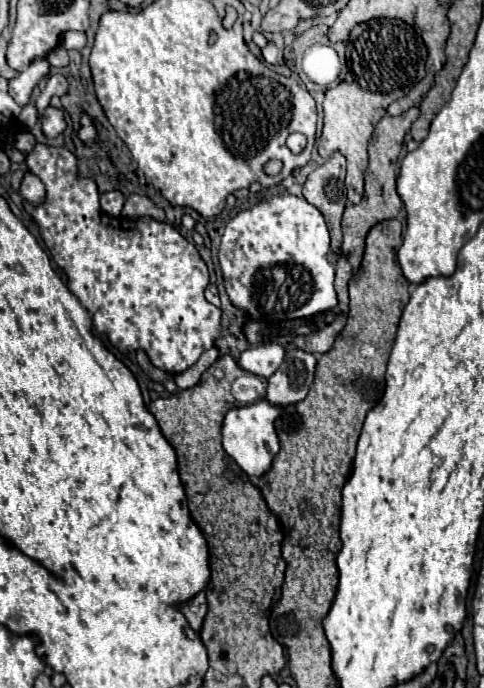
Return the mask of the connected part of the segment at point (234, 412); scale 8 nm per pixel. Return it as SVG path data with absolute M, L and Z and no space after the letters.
M262 398L250 406L232 408L224 416L222 446L248 476L262 476L270 468L272 458L280 448L276 430L274 430L274 420L278 418L278 414L280 414L280 406L274 406L266 402L266 398Z

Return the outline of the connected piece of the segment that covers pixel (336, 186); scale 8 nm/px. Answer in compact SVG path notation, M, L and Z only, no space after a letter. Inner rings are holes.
M336 152L322 166L318 166L308 174L308 180L302 190L304 198L324 214L330 230L332 252L336 254L340 252L342 246L340 220L346 206L344 174L346 174L346 158L340 152Z

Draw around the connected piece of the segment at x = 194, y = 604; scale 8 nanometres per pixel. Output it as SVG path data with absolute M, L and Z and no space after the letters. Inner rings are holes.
M198 592L194 598L190 598L190 600L180 604L180 612L186 616L186 620L190 622L192 630L196 630L196 632L200 632L200 628L202 628L206 610L208 610L208 606L206 606L204 592Z

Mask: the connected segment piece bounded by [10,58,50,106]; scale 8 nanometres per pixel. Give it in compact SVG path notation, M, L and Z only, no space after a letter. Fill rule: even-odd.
M44 58L34 60L24 72L20 72L12 82L10 82L10 96L20 104L26 106L30 102L32 90L36 84L50 72L50 64Z

